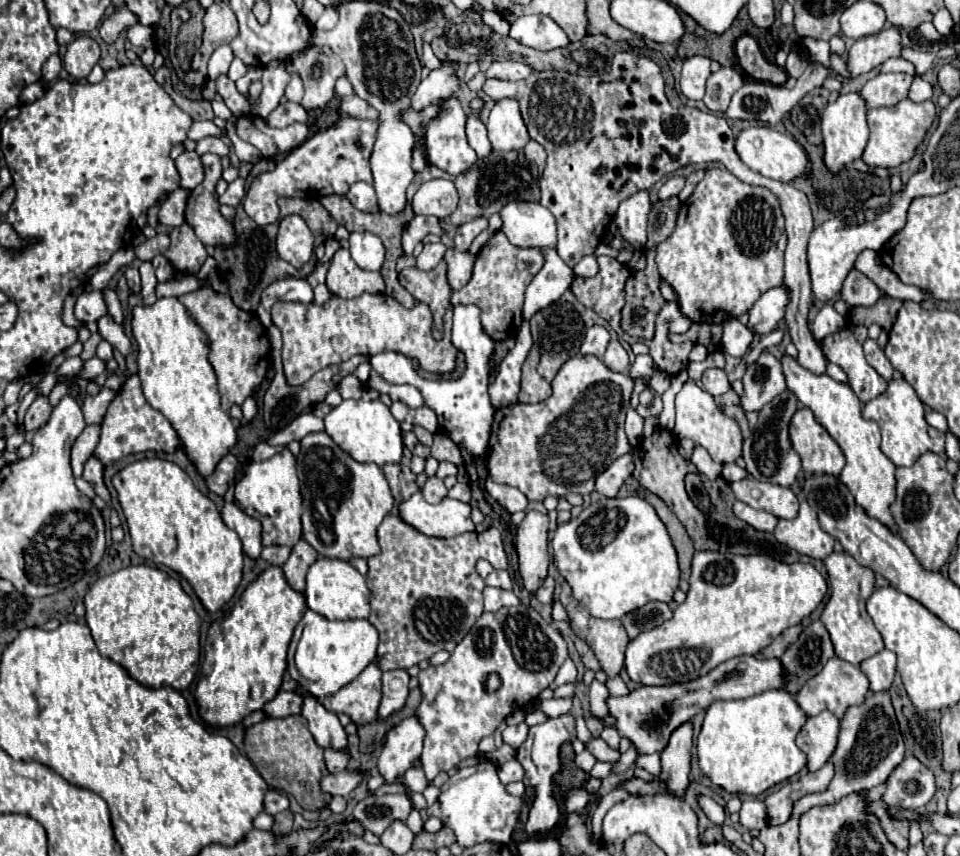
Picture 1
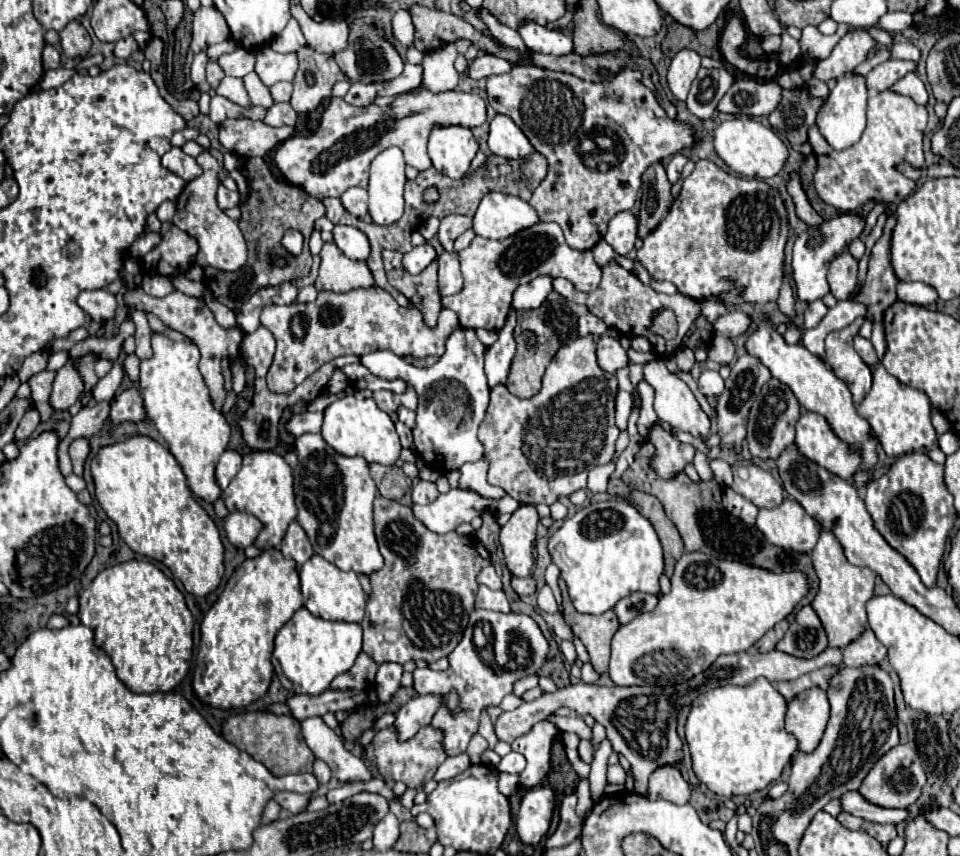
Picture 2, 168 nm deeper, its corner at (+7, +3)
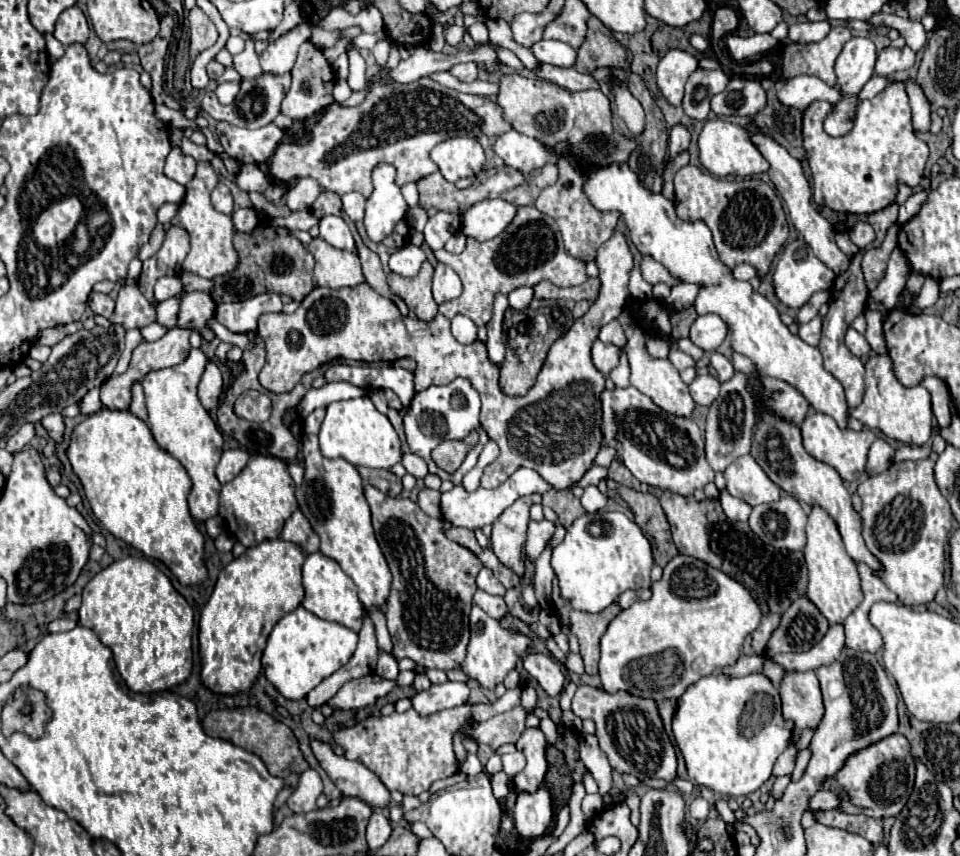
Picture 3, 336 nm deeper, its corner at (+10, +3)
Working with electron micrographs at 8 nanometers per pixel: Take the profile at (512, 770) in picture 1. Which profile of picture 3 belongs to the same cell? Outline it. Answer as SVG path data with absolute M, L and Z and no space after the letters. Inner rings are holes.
M513 752L513 754L503 754L503 772L507 776L515 776L517 772L521 772L525 768L525 756L521 752Z

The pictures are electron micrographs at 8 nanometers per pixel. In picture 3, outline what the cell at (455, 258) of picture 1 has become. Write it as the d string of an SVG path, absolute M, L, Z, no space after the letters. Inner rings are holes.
M437 264L433 274L433 298L437 304L457 298L461 294L461 280L453 268L447 264Z

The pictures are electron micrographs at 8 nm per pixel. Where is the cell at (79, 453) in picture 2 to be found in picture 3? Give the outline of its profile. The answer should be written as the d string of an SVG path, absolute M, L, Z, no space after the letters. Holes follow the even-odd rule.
M53 412L49 416L45 416L43 420L43 426L47 428L49 436L55 440L55 442L63 442L63 434L65 434L65 424L63 424L63 416L59 412Z

